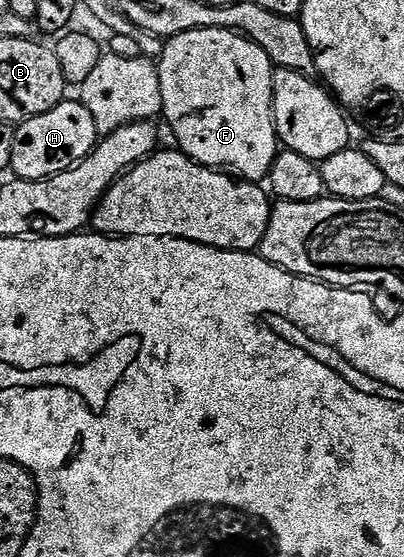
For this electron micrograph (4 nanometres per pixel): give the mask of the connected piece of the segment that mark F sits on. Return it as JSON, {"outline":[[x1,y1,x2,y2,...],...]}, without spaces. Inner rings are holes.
{"outline":[[196,28,188,32,182,32,165,40,162,53,156,59,158,69,158,80,160,81,160,97,162,98,161,118,166,118,166,123,170,126,170,131,174,134,177,150,189,159,195,159,202,167,213,167,215,169,225,169,235,176,246,181,262,181,269,176,274,158,278,156,280,150,280,140,274,128,274,117,272,108,274,106,274,73,275,66,270,62,267,53,258,44,254,44,246,36,229,31,224,28]]}

